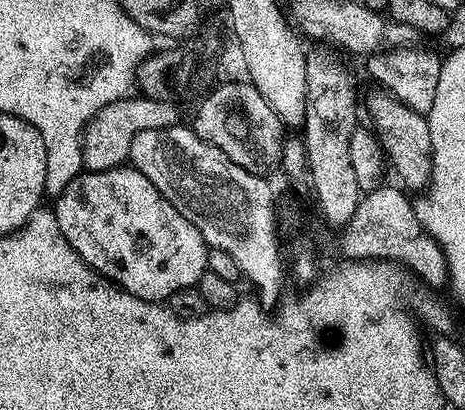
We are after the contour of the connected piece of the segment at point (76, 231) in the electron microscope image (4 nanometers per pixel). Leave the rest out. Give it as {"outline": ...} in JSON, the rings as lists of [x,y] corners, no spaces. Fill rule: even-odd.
{"outline":[[[122,167],[112,169],[111,171],[99,171],[98,173],[83,171],[71,183],[67,183],[65,190],[56,197],[52,210],[54,215],[59,219],[59,231],[63,231],[67,243],[71,243],[71,247],[89,264],[89,268],[94,269],[102,277],[109,278],[110,282],[116,288],[125,289],[128,293],[135,295],[139,299],[147,299],[148,301],[158,303],[168,302],[169,297],[175,295],[175,291],[194,288],[198,279],[208,270],[210,248],[205,244],[203,235],[199,235],[195,223],[183,219],[183,215],[179,215],[179,211],[175,211],[175,207],[171,207],[171,203],[158,191],[155,183],[151,183],[151,179],[147,179],[147,175],[143,175],[135,168]]]}

